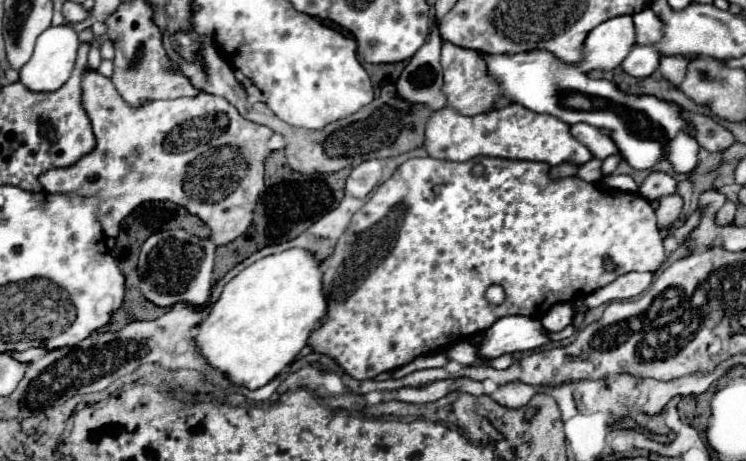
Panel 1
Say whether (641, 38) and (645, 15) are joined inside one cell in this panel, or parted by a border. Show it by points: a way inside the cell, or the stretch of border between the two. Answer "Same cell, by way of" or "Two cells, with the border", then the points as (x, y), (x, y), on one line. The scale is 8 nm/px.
Same cell, by way of (645, 27)

